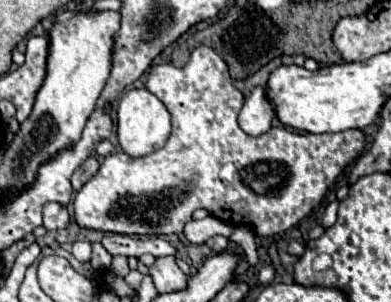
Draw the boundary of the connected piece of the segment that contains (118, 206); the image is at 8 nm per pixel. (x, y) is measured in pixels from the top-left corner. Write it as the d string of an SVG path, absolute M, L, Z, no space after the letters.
M208 46L194 48L188 64L182 68L170 62L152 66L146 88L162 100L172 114L172 134L166 146L144 158L130 158L124 152L106 156L98 174L88 180L74 198L76 222L84 228L116 234L180 234L186 222L192 220L192 212L196 208L206 208L224 222L248 226L260 236L272 236L288 230L318 206L342 170L362 154L364 134L360 130L308 134L272 128L258 138L242 132L238 126L238 112L244 104L244 96L234 88L226 62Z

